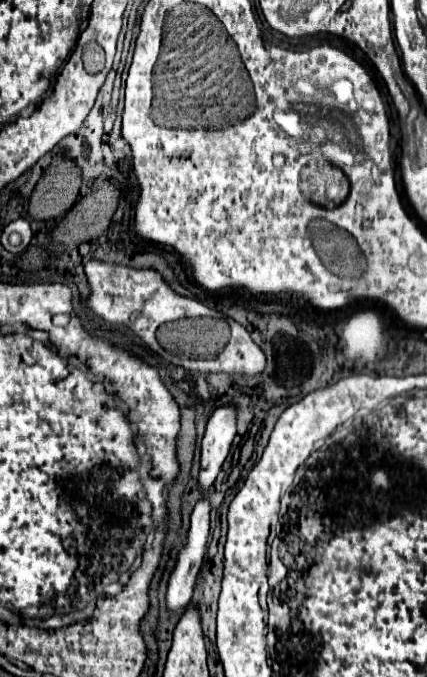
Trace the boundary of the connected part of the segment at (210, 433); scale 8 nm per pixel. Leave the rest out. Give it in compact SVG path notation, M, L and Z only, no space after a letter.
M230 405L216 409L206 425L200 449L200 471L198 489L208 491L216 481L216 475L230 451L232 439L236 435L236 413Z

